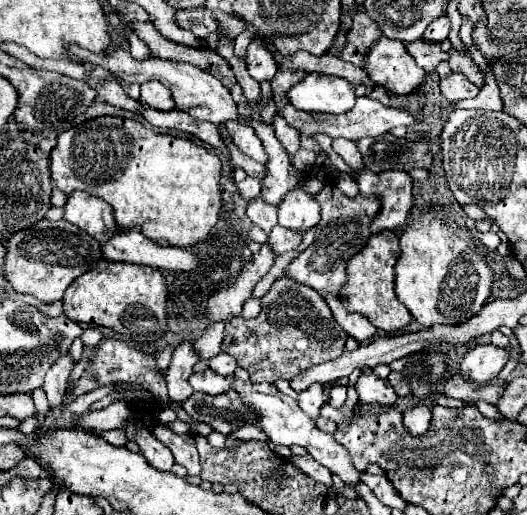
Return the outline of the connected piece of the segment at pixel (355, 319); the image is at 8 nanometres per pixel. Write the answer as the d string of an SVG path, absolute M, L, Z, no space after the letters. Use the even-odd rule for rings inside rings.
M325 296L325 302L329 304L331 312L333 312L333 318L337 320L337 324L349 334L353 336L359 344L365 344L365 340L371 340L373 334L377 332L377 328L363 316L363 314L353 314L353 312L347 312L343 308L343 304L339 302L337 296Z

